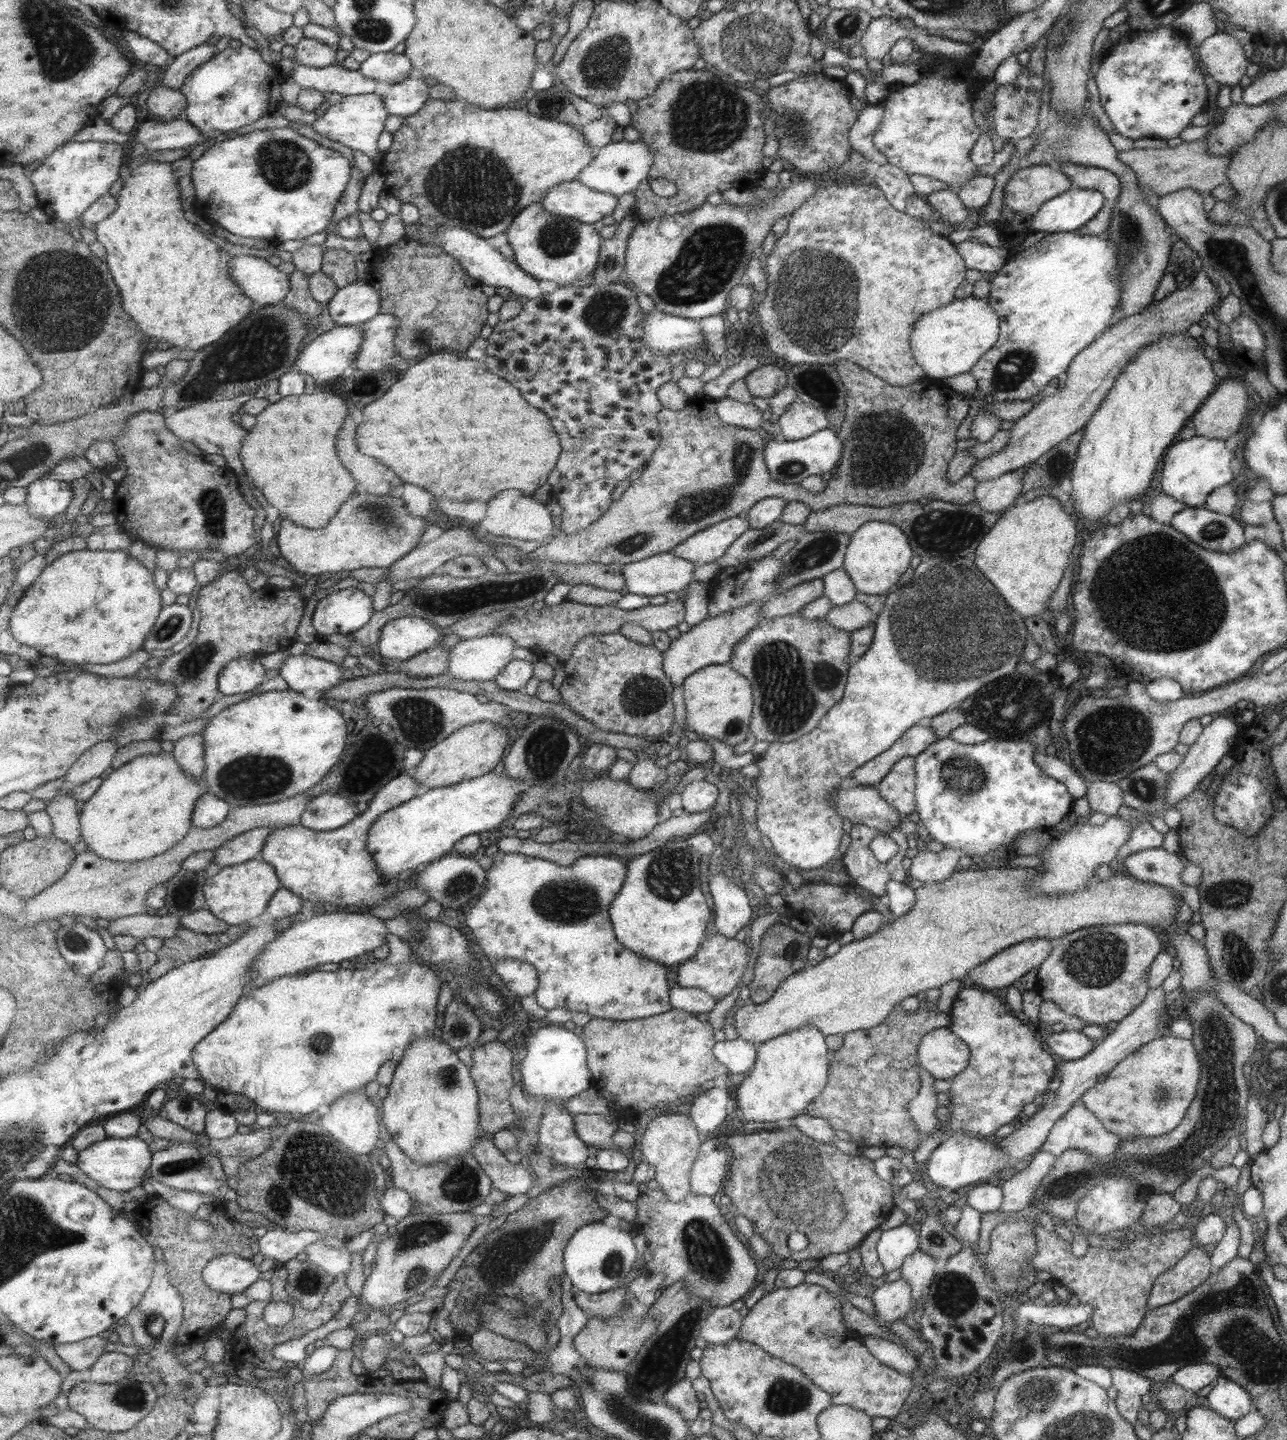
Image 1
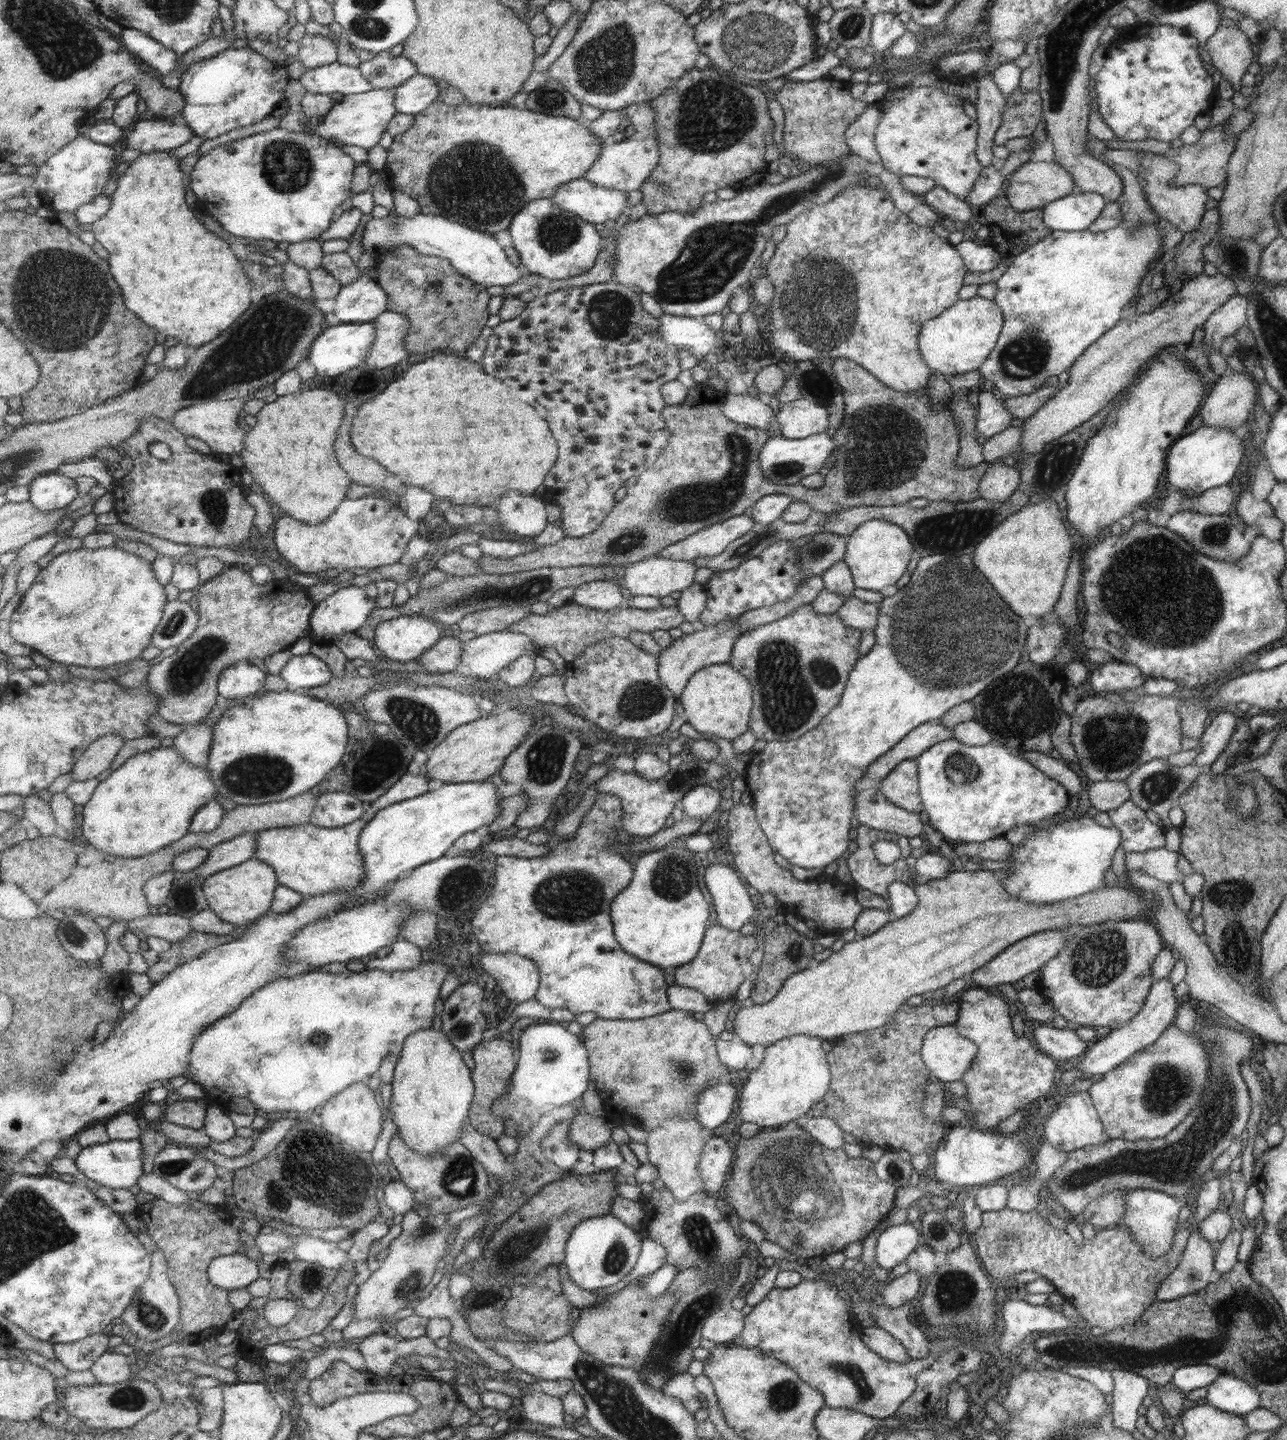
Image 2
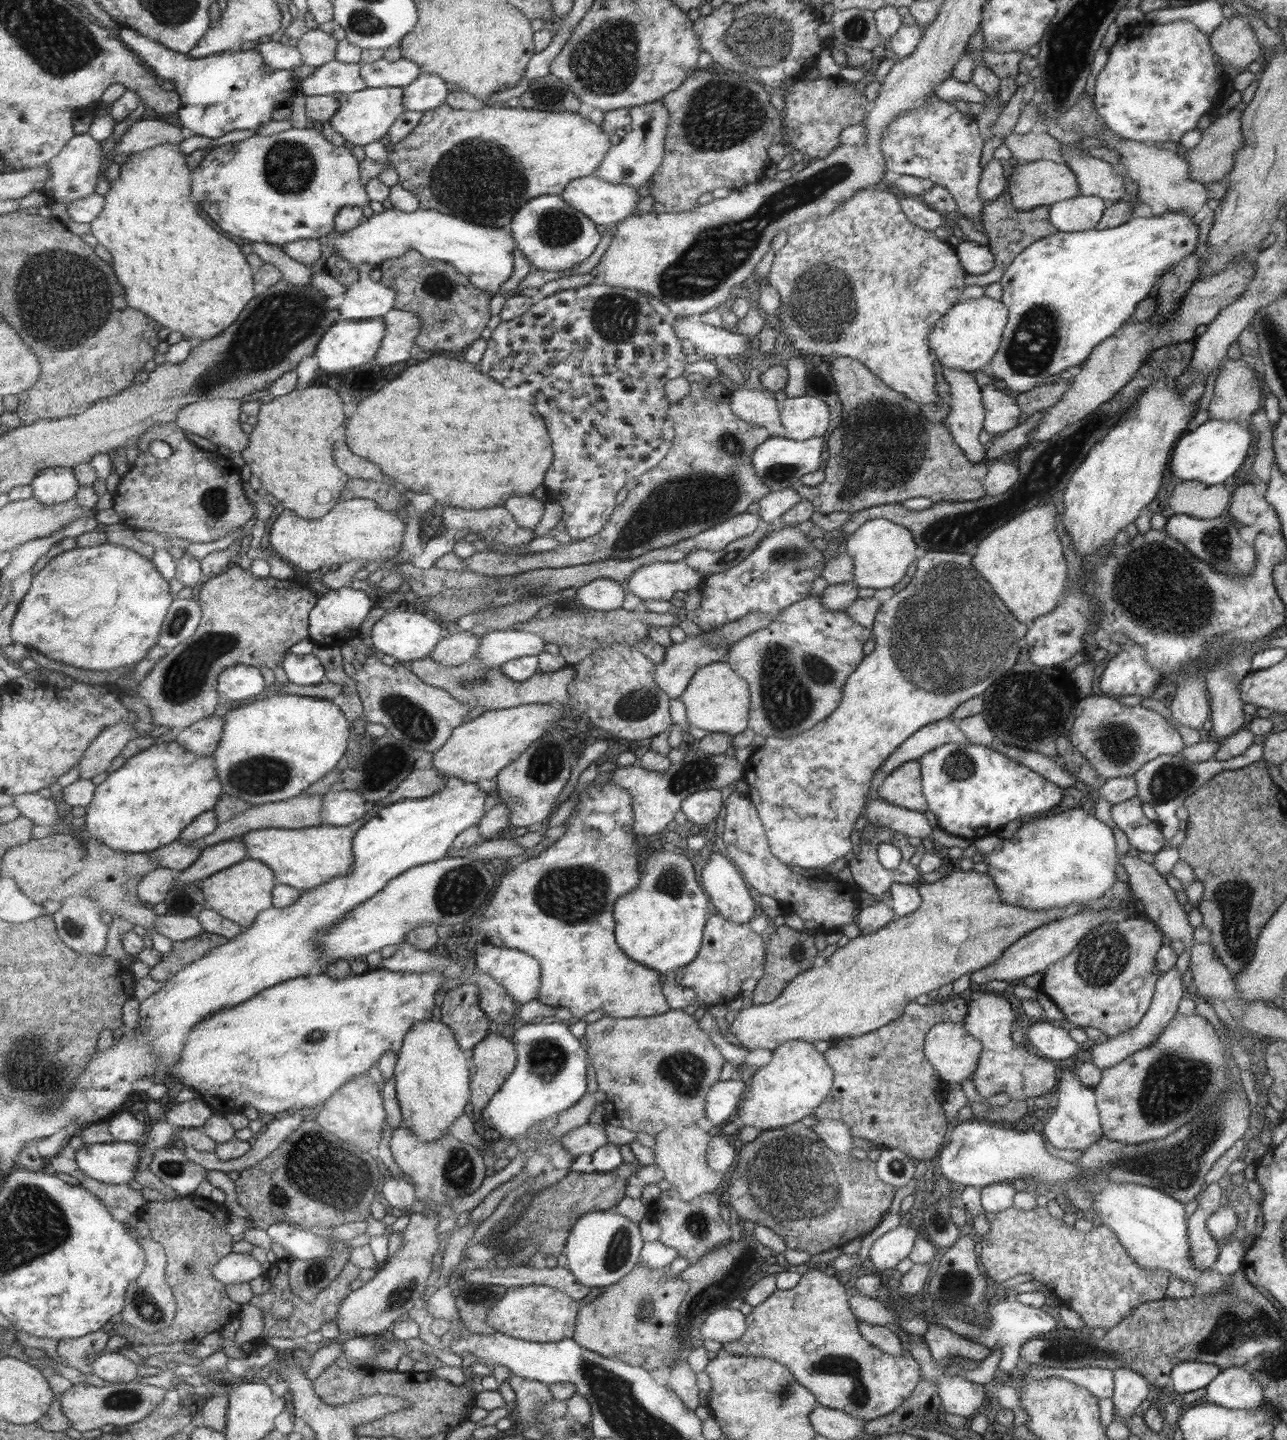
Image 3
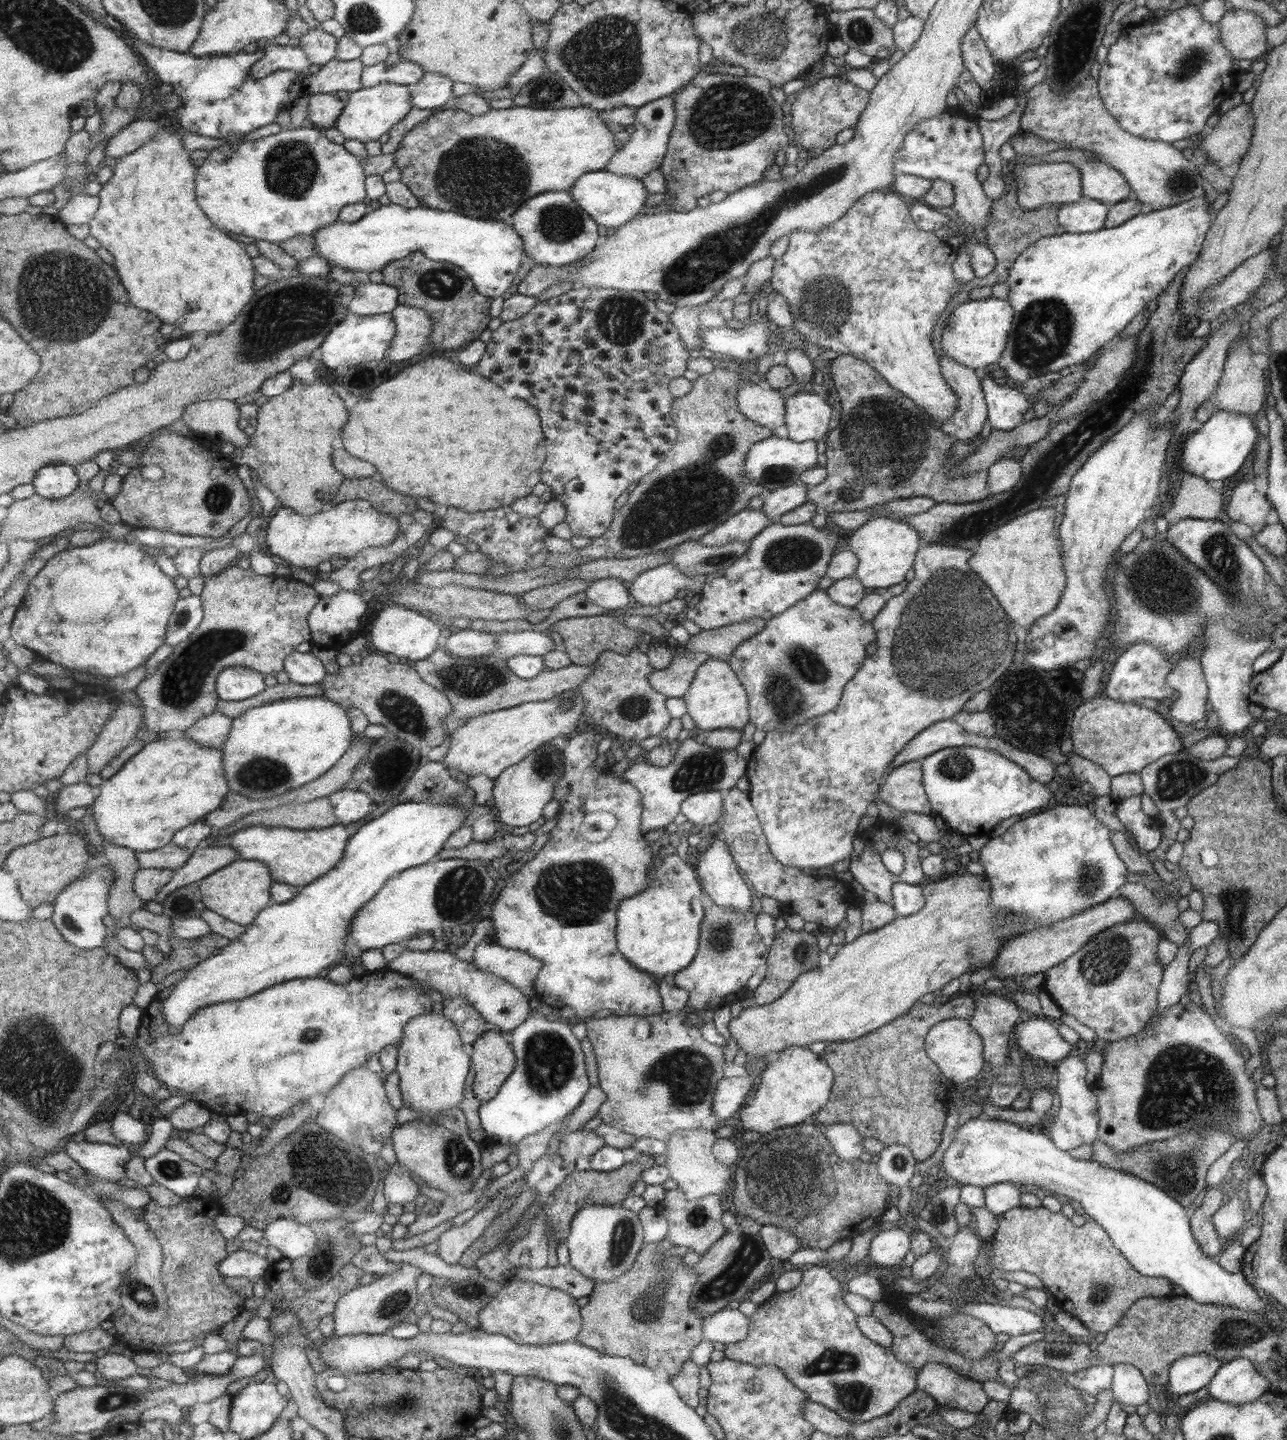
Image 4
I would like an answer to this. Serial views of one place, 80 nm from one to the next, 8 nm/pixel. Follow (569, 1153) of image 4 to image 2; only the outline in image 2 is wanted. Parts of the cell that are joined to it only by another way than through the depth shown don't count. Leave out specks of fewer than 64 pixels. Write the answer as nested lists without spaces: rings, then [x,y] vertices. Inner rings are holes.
[[[587,1113],[577,1114],[571,1120],[569,1138],[571,1142],[579,1144],[581,1151],[595,1152],[613,1141],[613,1129],[617,1125],[608,1122],[605,1117],[593,1117]]]

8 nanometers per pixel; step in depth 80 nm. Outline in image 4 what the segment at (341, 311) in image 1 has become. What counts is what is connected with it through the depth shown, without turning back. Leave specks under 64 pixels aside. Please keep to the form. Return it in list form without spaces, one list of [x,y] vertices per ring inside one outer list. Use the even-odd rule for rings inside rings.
[[[382,283],[356,284],[353,298],[348,300],[351,313],[371,316],[393,312],[399,305],[400,292],[398,288]]]

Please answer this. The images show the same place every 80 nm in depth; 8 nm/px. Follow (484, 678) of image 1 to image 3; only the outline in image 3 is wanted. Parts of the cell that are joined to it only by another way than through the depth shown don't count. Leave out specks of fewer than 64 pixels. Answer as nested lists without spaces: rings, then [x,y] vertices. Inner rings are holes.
[[[521,629],[491,631],[483,635],[483,638],[473,660],[479,659],[487,670],[502,668],[516,658],[539,656],[547,646],[547,641],[539,634]]]

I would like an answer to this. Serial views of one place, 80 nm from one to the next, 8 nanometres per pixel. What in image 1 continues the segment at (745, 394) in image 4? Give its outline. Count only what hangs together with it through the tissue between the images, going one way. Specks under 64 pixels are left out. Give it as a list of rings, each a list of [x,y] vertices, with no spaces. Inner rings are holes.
[[[726,396],[724,399],[716,400],[715,410],[723,424],[747,430],[764,431],[762,412],[753,403],[742,403]]]

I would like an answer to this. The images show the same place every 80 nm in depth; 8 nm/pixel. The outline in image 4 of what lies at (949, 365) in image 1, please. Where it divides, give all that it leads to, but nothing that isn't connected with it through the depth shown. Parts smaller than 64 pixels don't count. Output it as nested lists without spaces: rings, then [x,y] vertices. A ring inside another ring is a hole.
[[[989,297],[968,300],[954,309],[946,320],[947,326],[941,331],[942,351],[953,360],[973,370],[983,370],[989,364],[997,363],[1008,343],[1013,323],[1014,309],[1009,301]]]

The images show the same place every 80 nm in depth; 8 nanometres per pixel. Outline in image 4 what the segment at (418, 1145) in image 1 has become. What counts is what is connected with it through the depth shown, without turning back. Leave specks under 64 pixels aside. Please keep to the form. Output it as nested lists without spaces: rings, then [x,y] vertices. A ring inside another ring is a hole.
[[[443,1013],[415,1016],[405,1028],[396,1068],[403,1102],[420,1112],[419,1121],[435,1125],[437,1115],[459,1107],[467,1096],[467,1074],[471,1062],[470,1050],[463,1044],[455,1022],[451,1022]]]

